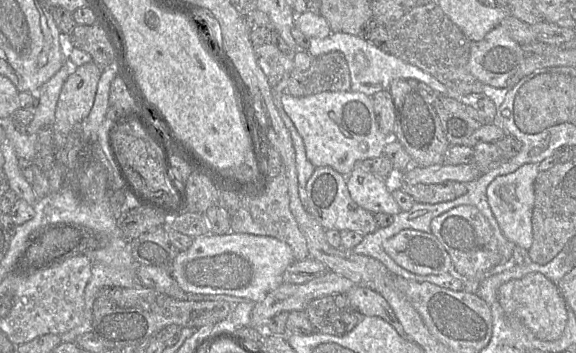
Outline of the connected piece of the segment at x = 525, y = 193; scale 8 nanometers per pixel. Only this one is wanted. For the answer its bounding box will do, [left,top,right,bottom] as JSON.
[486,164,538,250]

